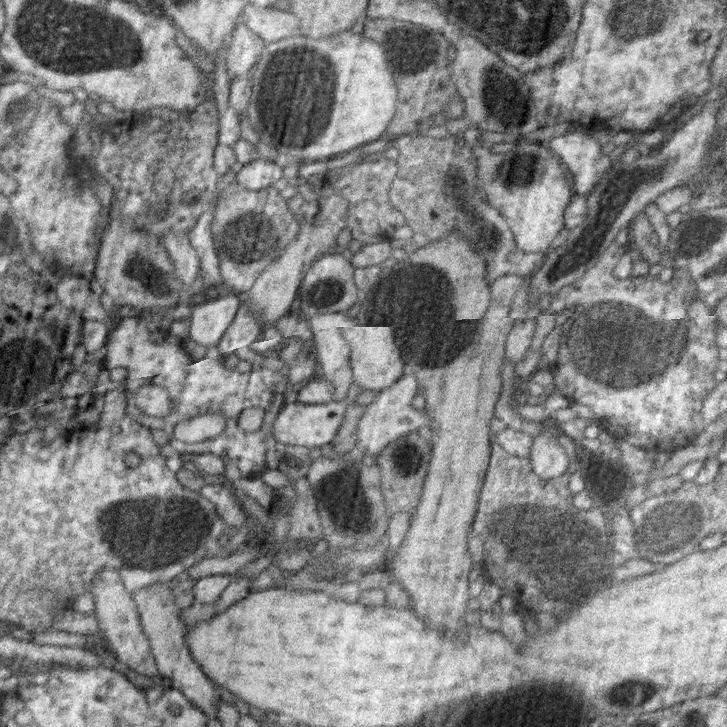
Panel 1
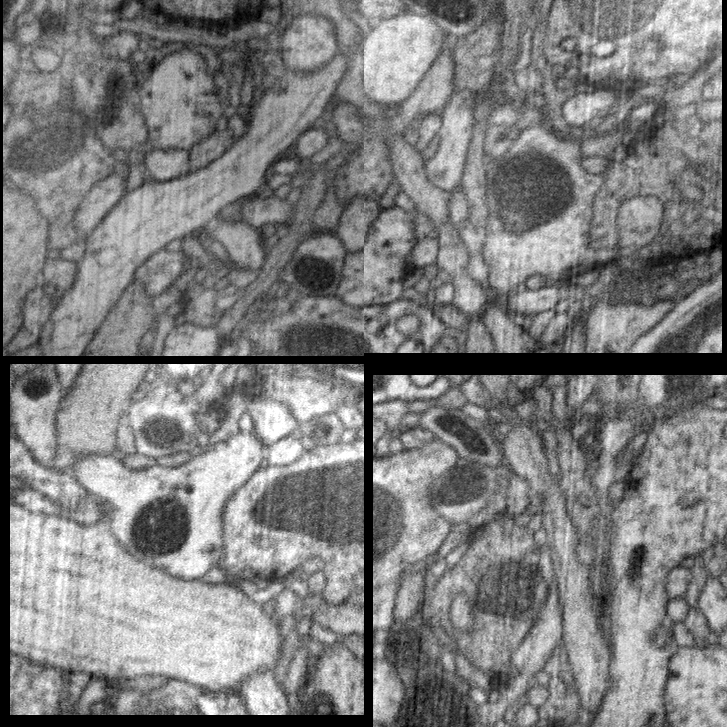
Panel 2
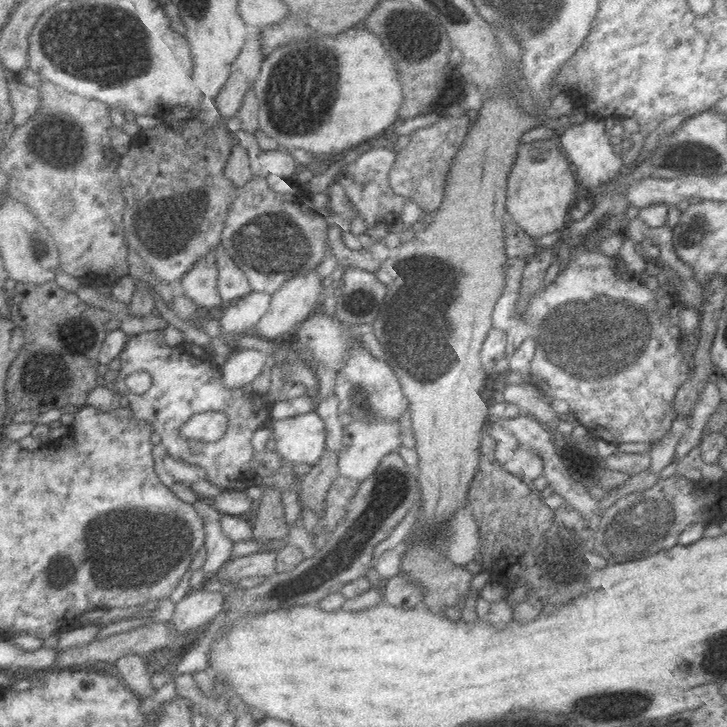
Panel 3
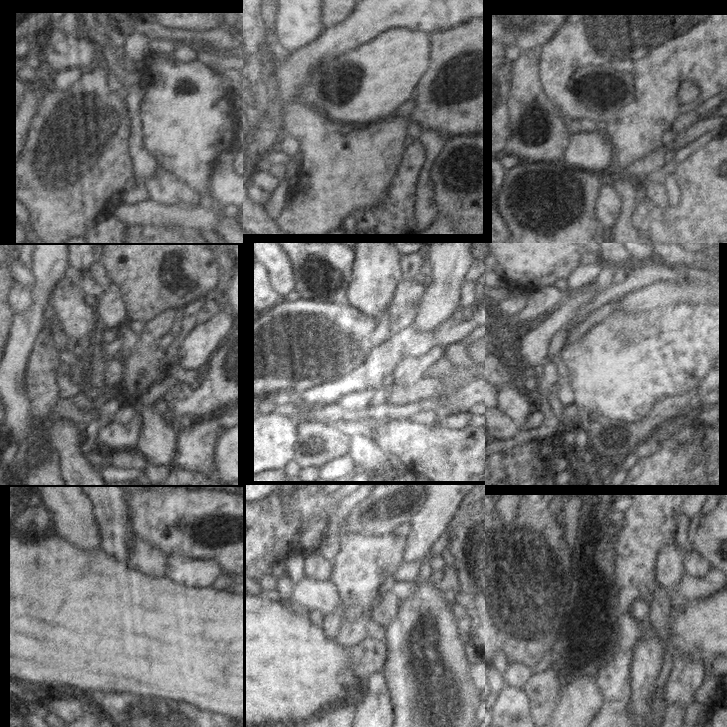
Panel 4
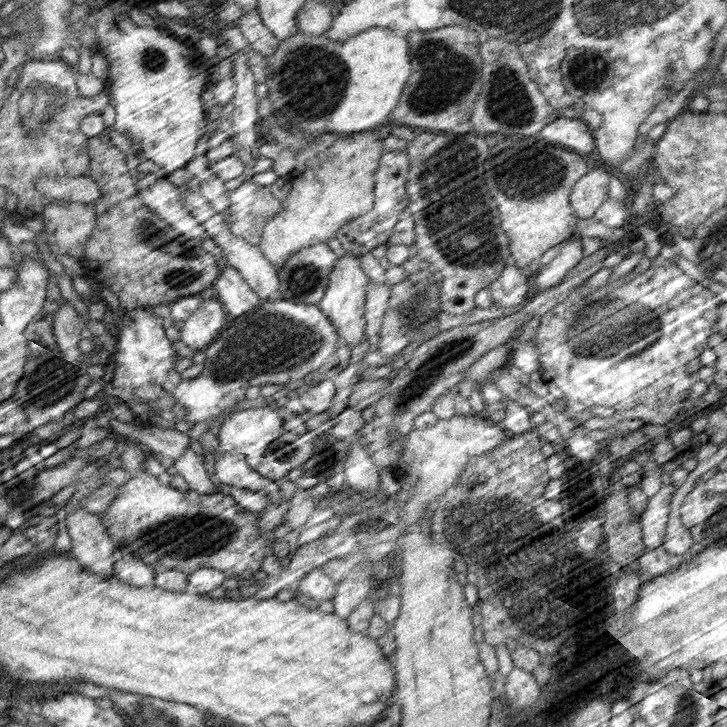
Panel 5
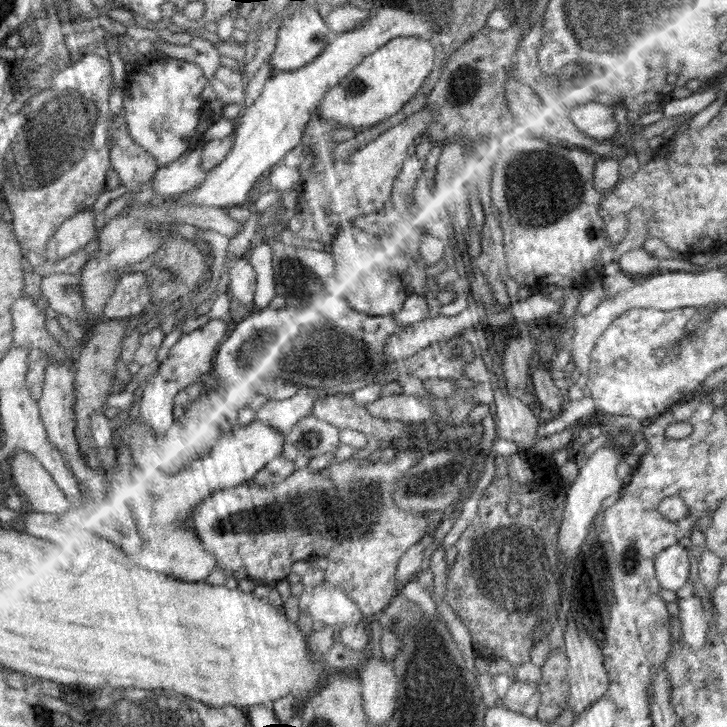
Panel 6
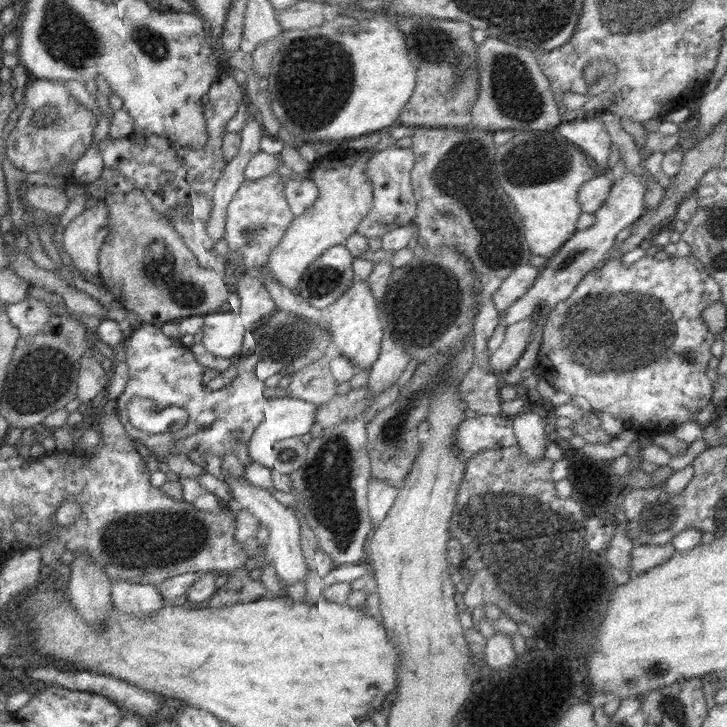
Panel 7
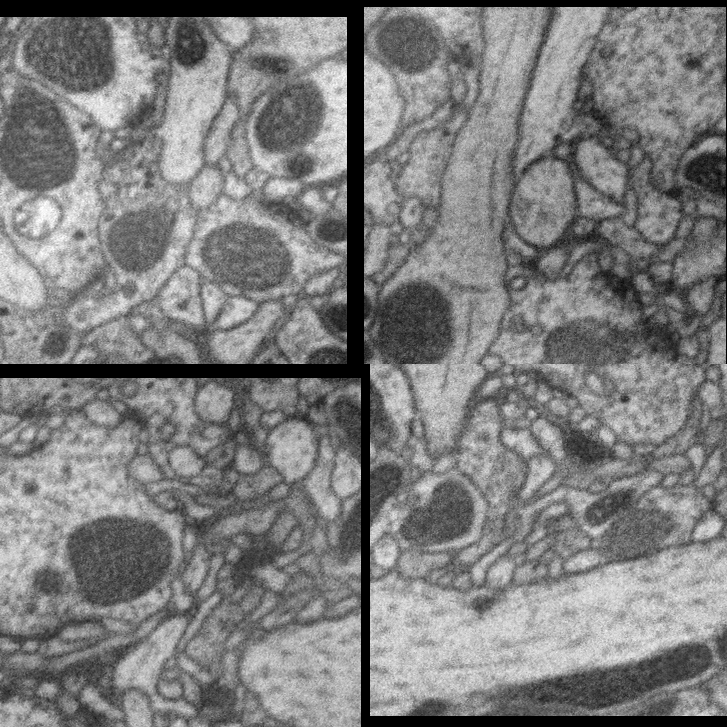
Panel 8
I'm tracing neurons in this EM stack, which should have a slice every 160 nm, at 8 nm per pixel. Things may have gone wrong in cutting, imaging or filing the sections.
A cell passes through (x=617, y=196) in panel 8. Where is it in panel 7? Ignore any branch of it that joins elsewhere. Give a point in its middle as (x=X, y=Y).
(x=590, y=136)

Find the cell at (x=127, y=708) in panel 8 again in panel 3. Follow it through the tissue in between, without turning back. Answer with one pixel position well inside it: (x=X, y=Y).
(x=134, y=670)

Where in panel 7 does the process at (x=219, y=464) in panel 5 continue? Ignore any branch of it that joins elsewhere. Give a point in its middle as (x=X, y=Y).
(x=285, y=551)

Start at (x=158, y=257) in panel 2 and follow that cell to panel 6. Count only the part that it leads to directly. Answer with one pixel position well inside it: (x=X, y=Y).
(x=131, y=295)

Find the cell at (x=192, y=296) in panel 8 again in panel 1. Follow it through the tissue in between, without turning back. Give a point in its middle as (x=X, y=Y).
(x=183, y=255)

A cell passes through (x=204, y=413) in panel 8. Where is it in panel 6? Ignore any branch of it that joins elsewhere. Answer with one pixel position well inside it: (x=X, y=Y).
(x=242, y=280)

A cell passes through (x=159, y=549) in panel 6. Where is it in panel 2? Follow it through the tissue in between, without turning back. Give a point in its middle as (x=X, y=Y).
(x=172, y=518)

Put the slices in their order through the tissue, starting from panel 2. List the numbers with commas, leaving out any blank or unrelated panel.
2, 6, 4, 5, 7, 1, 3, 8

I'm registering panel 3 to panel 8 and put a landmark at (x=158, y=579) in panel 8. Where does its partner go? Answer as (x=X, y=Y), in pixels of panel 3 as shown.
(x=167, y=573)

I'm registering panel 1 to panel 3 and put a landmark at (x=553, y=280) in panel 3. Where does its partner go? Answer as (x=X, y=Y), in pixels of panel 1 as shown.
(x=544, y=290)

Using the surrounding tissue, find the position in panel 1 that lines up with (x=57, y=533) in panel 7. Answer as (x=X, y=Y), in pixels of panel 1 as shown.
(x=69, y=522)

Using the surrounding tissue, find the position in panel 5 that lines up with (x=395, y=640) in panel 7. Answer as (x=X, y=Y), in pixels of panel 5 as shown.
(x=411, y=656)

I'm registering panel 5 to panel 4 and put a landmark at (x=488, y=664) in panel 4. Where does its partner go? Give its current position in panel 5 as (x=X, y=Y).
(x=501, y=661)

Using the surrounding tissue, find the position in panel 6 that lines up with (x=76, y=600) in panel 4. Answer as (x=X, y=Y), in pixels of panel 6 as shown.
(x=73, y=593)

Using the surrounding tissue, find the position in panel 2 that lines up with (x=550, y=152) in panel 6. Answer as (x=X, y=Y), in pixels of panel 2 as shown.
(x=538, y=146)

